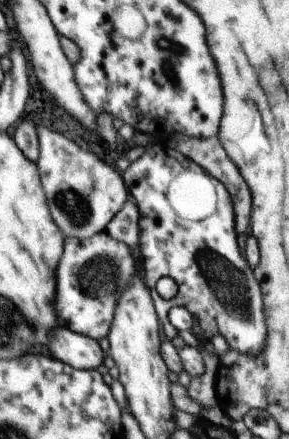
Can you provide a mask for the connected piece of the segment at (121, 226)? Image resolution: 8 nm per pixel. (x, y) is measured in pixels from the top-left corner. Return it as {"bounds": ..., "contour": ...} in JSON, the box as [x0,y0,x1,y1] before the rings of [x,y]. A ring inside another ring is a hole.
{"bounds":[106,200,140,249],"contour":[[[130,200],[128,204],[122,207],[121,212],[109,223],[106,231],[110,236],[125,241],[130,248],[138,249],[140,234],[138,221],[140,212],[137,203]]]}

